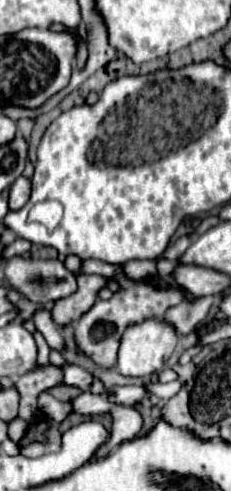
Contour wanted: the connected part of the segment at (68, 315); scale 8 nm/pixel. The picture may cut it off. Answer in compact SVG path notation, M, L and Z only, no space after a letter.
M83 275L83 287L69 295L67 299L59 299L53 307L53 321L57 325L67 325L87 313L97 301L97 293L107 287L109 279L103 275Z

